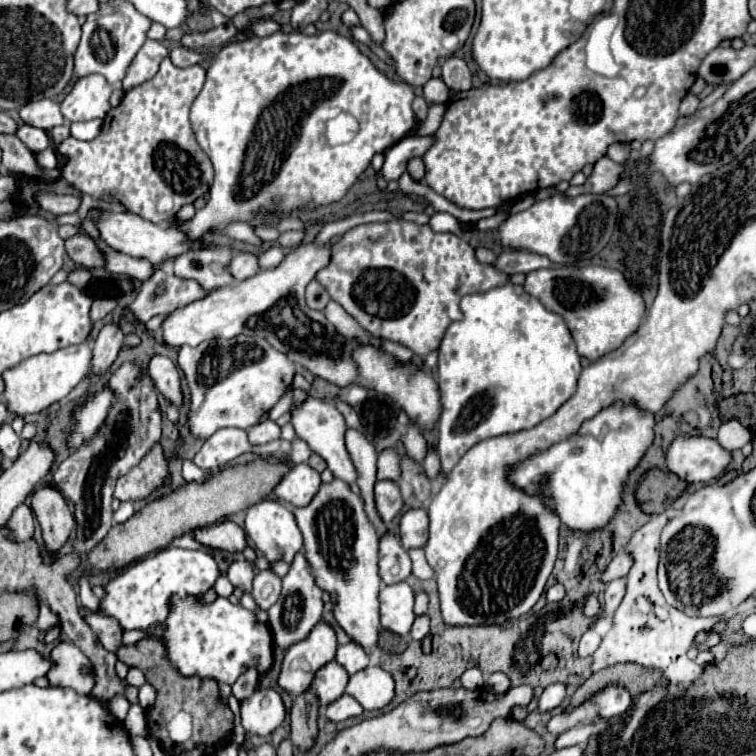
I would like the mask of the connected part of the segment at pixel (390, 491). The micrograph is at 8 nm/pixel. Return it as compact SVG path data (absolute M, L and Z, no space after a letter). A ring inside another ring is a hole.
M378 480L376 488L374 488L374 496L376 496L376 508L378 508L380 516L382 516L382 520L386 524L390 524L392 518L398 516L402 506L404 506L404 498L402 498L398 482Z

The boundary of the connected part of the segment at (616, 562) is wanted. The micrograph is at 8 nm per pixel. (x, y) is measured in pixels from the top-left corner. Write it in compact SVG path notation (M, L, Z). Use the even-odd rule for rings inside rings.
M624 552L622 554L618 554L618 556L614 556L612 558L612 562L606 566L606 570L602 572L602 576L600 576L600 580L604 582L604 584L608 584L608 582L612 582L612 580L616 580L616 578L624 578L626 574L628 574L628 568L632 566L632 560L628 560L628 556L624 556Z

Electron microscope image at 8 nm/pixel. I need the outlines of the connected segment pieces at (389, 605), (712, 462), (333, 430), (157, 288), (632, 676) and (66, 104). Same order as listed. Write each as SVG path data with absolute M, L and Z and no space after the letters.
M406 582L384 586L380 590L380 624L398 636L408 636L414 622L414 592Z
M694 434L678 436L666 452L666 466L684 482L708 482L730 462L730 452L716 440Z
M308 396L308 400L296 408L292 412L292 426L296 430L296 434L308 442L308 446L312 448L312 452L320 454L328 468L332 470L332 474L344 482L354 482L356 480L356 468L352 468L352 460L348 456L348 450L346 450L346 444L344 444L344 434L346 434L346 422L344 422L344 416L336 410L336 406L332 402L326 402L326 400L318 400L318 398L312 398Z
M162 268L144 282L142 290L128 306L128 314L138 322L148 322L152 316L166 316L172 312L172 308L190 304L200 296L206 296L206 292L196 284L196 280L178 278Z
M618 664L618 666L608 666L596 674L592 674L570 698L570 704L564 712L572 712L574 708L578 708L580 704L584 704L586 700L590 700L596 692L604 690L610 684L616 686L624 686L628 688L628 692L632 694L632 698L636 698L640 692L644 692L650 686L662 684L664 678L656 672L650 672L646 668L640 668L636 664Z
M100 74L86 76L72 88L72 92L66 96L64 102L60 102L62 114L68 122L78 122L78 120L94 120L94 118L104 118L110 110L110 96L114 88L104 80Z

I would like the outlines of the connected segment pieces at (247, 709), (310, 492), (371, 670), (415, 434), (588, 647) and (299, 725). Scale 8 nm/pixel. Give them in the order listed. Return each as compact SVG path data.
M256 688L250 698L240 702L240 716L242 716L242 726L246 734L256 734L256 736L270 736L286 718L286 708L282 704L280 694L274 688Z
M296 464L274 488L274 494L292 506L308 506L320 488L320 474L308 464Z
M368 666L350 676L346 694L354 696L364 710L380 710L394 698L394 680L380 666Z
M410 426L408 432L402 436L402 442L406 446L406 452L410 458L414 458L416 462L422 462L422 458L426 456L426 440L420 432L420 428Z
M588 630L582 638L580 638L580 648L578 648L578 656L586 658L590 656L598 646L600 646L600 634L596 630Z
M308 690L302 696L294 698L294 706L292 706L290 718L292 718L290 740L302 750L310 748L312 742L314 742L314 736L318 732L318 728L316 728L318 700L316 700L316 694L312 690Z

